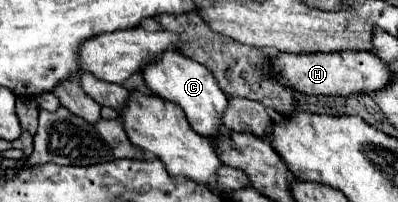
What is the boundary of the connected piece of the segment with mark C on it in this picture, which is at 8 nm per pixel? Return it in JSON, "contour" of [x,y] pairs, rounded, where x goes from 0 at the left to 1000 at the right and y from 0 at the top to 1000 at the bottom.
{"contour":[[[422,243],[422,262],[407,262],[407,282],[397,282],[392,302],[377,302],[377,322],[367,322],[367,342],[357,342],[357,391],[392,470],[452,520],[457,550],[467,559],[477,629],[497,668],[528,678],[528,668],[548,658],[553,579],[573,520],[573,490],[548,441],[538,371],[513,322],[497,322],[492,302],[482,302],[477,282],[457,272],[442,243]]]}

